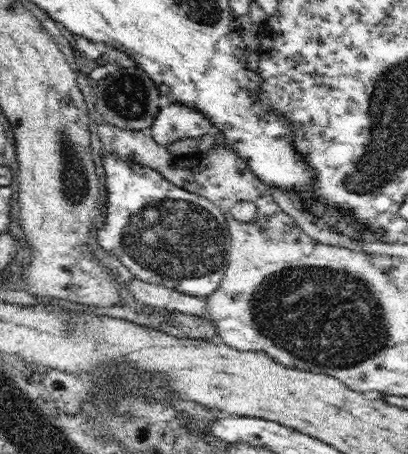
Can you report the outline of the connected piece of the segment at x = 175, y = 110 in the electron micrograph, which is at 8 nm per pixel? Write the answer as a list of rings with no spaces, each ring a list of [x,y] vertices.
[[[162,99],[159,113],[151,127],[153,139],[159,145],[169,145],[185,138],[200,138],[205,134],[217,134],[217,127],[187,104],[175,104]]]

